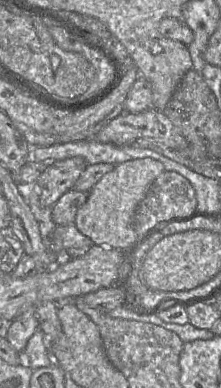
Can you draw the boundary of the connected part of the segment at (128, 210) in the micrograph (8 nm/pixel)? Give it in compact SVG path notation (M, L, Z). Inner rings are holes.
M151 158L134 159L116 165L114 169L104 175L89 192L86 202L80 207L76 214L73 225L95 245L109 246L121 251L129 248L140 239L137 237L133 227L135 211L146 196L150 186L164 171L166 171L166 169L163 164Z

